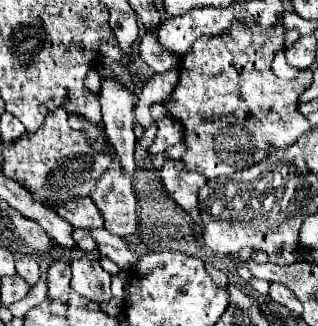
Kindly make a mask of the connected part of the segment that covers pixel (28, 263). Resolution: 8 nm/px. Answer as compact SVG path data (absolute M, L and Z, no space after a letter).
M16 258L16 270L18 274L28 280L32 286L38 282L40 278L40 270L38 270L38 262L34 258Z

